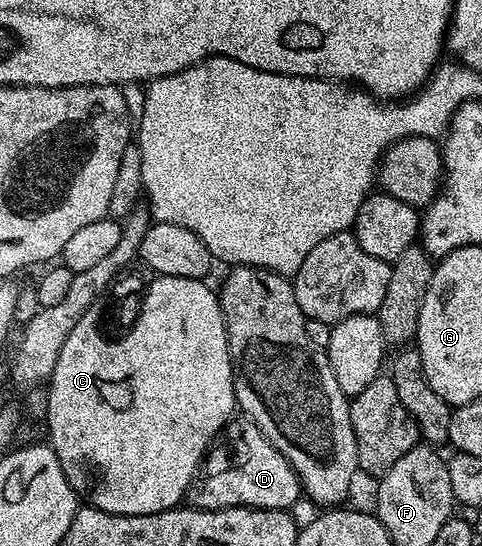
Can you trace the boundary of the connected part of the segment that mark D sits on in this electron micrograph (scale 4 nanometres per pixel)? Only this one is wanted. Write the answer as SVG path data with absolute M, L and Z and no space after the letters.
M245 419L238 420L233 425L242 448L242 462L212 474L203 483L197 508L203 513L282 513L289 507L290 500L295 500L302 486L296 471L254 424Z

